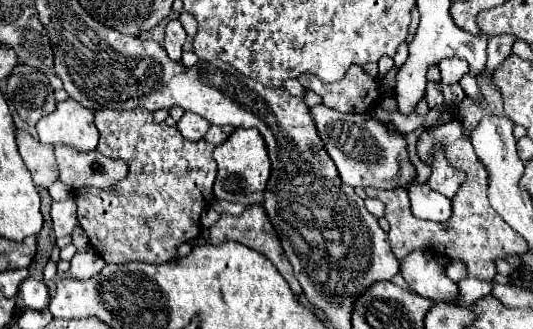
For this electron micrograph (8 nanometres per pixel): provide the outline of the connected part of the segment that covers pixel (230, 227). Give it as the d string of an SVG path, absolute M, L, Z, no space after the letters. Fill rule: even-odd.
M251 205L251 207L247 207L239 217L221 215L219 221L215 221L213 227L209 229L209 237L211 237L211 243L215 243L215 245L219 245L219 243L223 243L223 241L239 241L239 243L243 243L243 245L247 245L247 247L251 247L251 249L263 253L267 259L271 259L271 261L275 263L275 267L279 269L279 273L283 275L283 279L289 283L289 287L293 289L293 293L295 293L297 297L301 295L301 285L299 285L297 279L293 277L291 263L289 263L289 259L287 259L285 253L283 253L281 241L279 241L279 237L277 237L277 233L275 233L271 221L267 219L267 213L265 213L263 205Z

